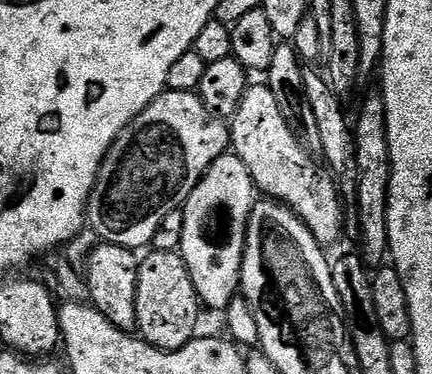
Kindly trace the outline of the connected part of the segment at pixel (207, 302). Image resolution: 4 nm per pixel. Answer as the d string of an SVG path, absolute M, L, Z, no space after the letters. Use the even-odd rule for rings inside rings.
M228 152L209 167L205 176L197 184L197 188L193 188L193 192L181 207L185 228L181 232L178 253L183 255L185 264L189 268L189 276L193 276L193 288L197 288L197 296L206 309L208 306L211 310L226 311L227 305L240 293L239 273L243 267L247 225L256 201L257 191L249 168L245 168L245 164L234 152Z

